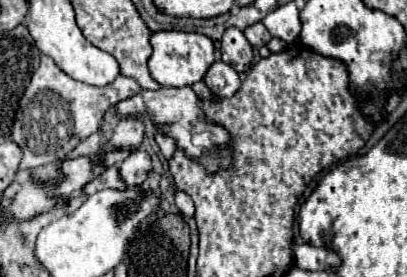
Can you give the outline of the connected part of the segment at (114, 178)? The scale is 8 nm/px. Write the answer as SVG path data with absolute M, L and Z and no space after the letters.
M112 166L108 170L102 172L102 176L98 176L96 180L92 180L90 184L84 186L84 192L86 194L94 194L98 190L104 190L104 188L112 188L112 190L126 190L128 186L122 182L122 176L118 174L118 168Z

